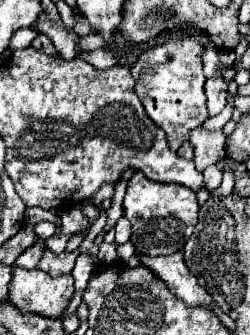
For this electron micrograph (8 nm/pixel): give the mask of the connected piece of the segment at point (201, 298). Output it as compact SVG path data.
M181 251L173 253L169 257L147 257L147 255L143 255L141 263L145 267L149 267L159 279L163 279L167 283L167 287L179 299L183 299L187 305L213 309L213 305L215 305L213 297L189 273Z

